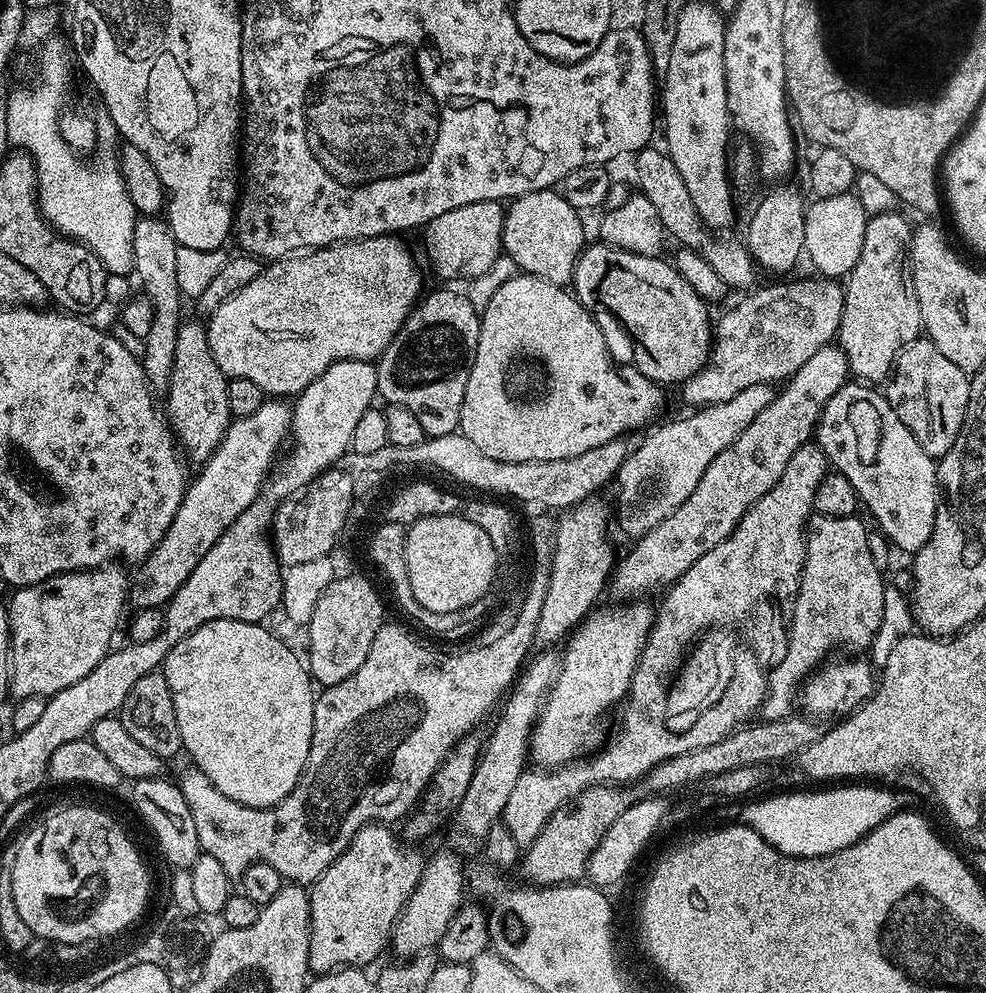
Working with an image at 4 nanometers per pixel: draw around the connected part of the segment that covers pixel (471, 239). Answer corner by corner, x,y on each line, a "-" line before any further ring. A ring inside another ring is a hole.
483,200
470,202
466,206
458,206
454,210
446,210
446,214
438,214
432,223
423,225
424,252
432,256
432,268
441,276
441,281
452,282
455,276
461,276
464,282
472,280
478,274
490,270
494,258
502,255
504,246
504,214
506,208
499,200

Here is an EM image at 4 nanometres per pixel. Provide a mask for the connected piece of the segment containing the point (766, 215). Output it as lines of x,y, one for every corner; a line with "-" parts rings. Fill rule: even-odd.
776,186
769,196
760,200
760,205
752,212
748,220
748,253
761,269
768,272
788,272
804,252
804,213
806,200
788,186

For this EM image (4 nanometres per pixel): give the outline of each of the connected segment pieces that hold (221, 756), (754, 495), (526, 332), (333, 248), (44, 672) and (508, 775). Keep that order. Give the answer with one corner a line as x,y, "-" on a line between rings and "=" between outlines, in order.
215,620
206,622
194,634
182,638
174,647
167,649
164,664
162,660
162,671
166,682
170,686
170,694
174,698
174,714
178,718
178,734
180,742
185,753
192,755
191,763
214,782
226,798
234,798
234,802
242,802
242,806
251,808
273,808
282,798
286,798
294,790
294,786
300,781
302,770
308,761
310,754
310,742
312,741
312,727
314,726
314,681
306,667
305,661
300,660
271,632
270,629
264,628
263,623
251,624
250,622
238,622
237,620
=
835,343
822,346
822,350
817,350
807,359
781,387
785,388
781,392
779,389
778,394
773,395
772,401
757,414
754,422
750,422
750,426
742,430
740,437
726,450
722,450
722,454
718,454
718,458
714,458
710,466
706,466
706,474
702,474
698,486
694,486
693,492
690,493
690,498
686,498
686,502
682,502
682,506
678,506
678,510
674,510
670,518
658,522
654,530
639,537
633,543
636,545
622,556
610,577
610,592
620,599
617,601
628,602
648,594
644,592
675,584
682,574
686,574
686,570
690,570
690,566
694,566
694,562
698,562
698,558
702,558
702,554
710,554
710,550
714,550
718,542
726,539
734,530
734,526
738,526
738,522
750,510
750,506
754,506
754,502
758,502
762,494
774,490
774,486
782,478
782,470
786,470
786,462
790,462
790,458
794,458
799,448
813,439
824,404
830,402
830,398
838,394
838,390
849,383
849,380
846,354
=
517,274
510,278
490,298
490,302
480,312
480,333
478,334
478,350
474,354
474,362
470,370
470,378
466,382
466,394
462,398
462,414
460,415
460,426
458,431
482,454
490,458
498,458
502,462
538,462
539,460
554,460
564,458
574,458
575,455
583,454
586,450
593,450
596,446
610,442
612,439
627,437
627,432
632,432
635,428
643,426
647,420
652,420
656,416
656,411
660,408
660,403
664,400
665,389
661,385
655,384
650,378
646,378
634,366
628,368
616,368
612,361
612,356
608,353
608,344
604,341
604,332
596,325
593,313
589,309
582,307
579,300
567,287
551,284
537,276
527,274
=
399,235
371,236
365,240
341,240
338,244
332,244
329,248
314,248
303,254
293,254
287,258
273,260
267,266
261,267
258,278
247,286
242,286
226,302
222,302
210,313
206,320
208,329
208,341
210,342
210,354
214,354
214,362
223,370
229,378
250,378
250,382
257,384
265,394
272,398
295,398
314,382
334,362
343,360
371,360
375,361
390,346
390,342
396,337
397,332
403,328
408,317
412,314
414,305
421,299
424,288
424,276
412,257
412,252
404,248
=
105,566
103,568
88,568
84,572
63,572
61,576
54,578
46,578
46,582
38,582
34,586
26,586
25,588
15,589
11,594
12,601
6,604
8,610
8,690
13,701
24,700
28,696
43,696
45,698
58,694
62,690
66,690
66,686
74,686
74,682
79,682
82,678
86,678
86,674
90,674
90,670
94,670
94,666
98,666
98,662
102,662
102,658
107,656
113,647
112,635
116,632
116,627
120,624
120,611
124,608
124,600
126,604
126,593
130,588
129,577
124,577
124,572
120,566
=
552,650
541,651
540,657
536,661
533,659
523,669
499,709
500,717
497,718
492,733
489,734
488,740
486,736
483,741
480,758
474,766
474,778
470,778
466,794
454,809
457,826
468,836
487,837
488,831
497,823
498,818
503,817
506,801
514,791
518,778
526,770
532,726
540,715
540,705
547,698
560,673
560,656
554,653

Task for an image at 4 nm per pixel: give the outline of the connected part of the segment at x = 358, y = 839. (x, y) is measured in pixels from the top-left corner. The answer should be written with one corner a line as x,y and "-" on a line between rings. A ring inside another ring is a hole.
373,822
358,830
346,851
311,885
308,892
310,902
308,966
313,973
323,974
341,968
363,969
368,966
364,964
374,963
383,954
384,948
386,952
389,947
392,928
396,925
396,920
406,906
410,894
414,894
424,873
426,860
423,855
420,857
412,849
415,847
405,846
401,837
397,833
396,837
388,828
391,827
387,823

